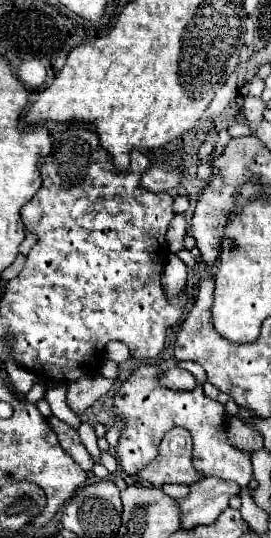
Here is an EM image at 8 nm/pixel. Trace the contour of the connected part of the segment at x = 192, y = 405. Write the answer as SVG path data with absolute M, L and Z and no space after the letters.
M174 362L174 366L188 370L196 378L194 390L170 390L160 384L160 374L164 372L164 366L146 364L140 366L126 384L122 384L118 396L114 398L114 412L120 412L124 416L124 432L120 438L120 444L116 446L118 460L122 468L128 474L136 474L144 470L154 456L158 454L160 440L164 434L176 426L186 428L192 434L194 450L192 450L192 464L196 470L200 470L204 476L218 476L222 480L234 480L240 488L246 488L252 480L252 462L250 454L236 450L228 444L226 438L226 424L224 424L224 406L202 392L204 384L204 368L200 368L194 362Z

